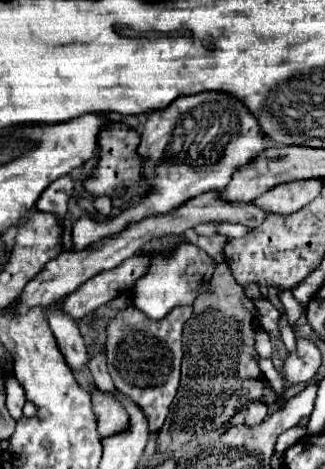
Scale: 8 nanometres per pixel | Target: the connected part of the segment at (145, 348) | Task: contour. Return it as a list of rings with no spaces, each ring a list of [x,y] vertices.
[[[127,306],[107,326],[107,366],[115,386],[137,402],[149,420],[149,430],[157,432],[179,388],[179,368],[183,358],[181,334],[183,322],[189,320],[191,306],[173,308],[163,320],[149,320],[139,310]]]

